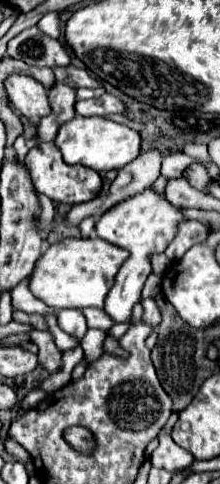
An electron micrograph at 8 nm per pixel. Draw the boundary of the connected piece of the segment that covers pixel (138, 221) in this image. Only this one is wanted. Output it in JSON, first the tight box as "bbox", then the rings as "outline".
{"bbox":[96,187,186,323],"outline":[[[152,187],[114,205],[100,217],[100,221],[96,223],[98,237],[102,237],[104,241],[108,241],[116,247],[130,251],[130,261],[126,261],[126,265],[122,265],[122,269],[118,271],[114,289],[108,293],[106,305],[104,305],[106,315],[114,323],[132,323],[132,309],[136,303],[140,303],[140,293],[142,293],[144,281],[146,281],[148,273],[152,271],[150,257],[154,253],[164,253],[166,245],[176,237],[180,221],[184,221],[184,219],[186,217],[182,215],[182,209],[172,205],[170,201],[166,201],[164,195],[154,191]]]}

